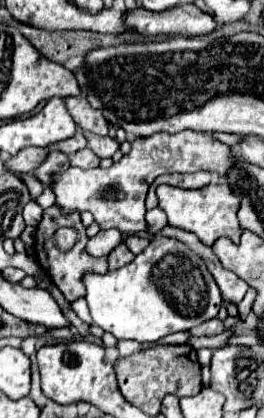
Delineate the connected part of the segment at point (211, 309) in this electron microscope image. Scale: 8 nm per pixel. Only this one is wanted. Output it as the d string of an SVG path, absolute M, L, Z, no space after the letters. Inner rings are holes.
M164 236L152 238L146 250L114 272L106 272L104 276L86 274L84 284L94 324L118 340L126 338L142 344L158 342L172 332L184 332L216 318L222 302L204 260L180 240Z

